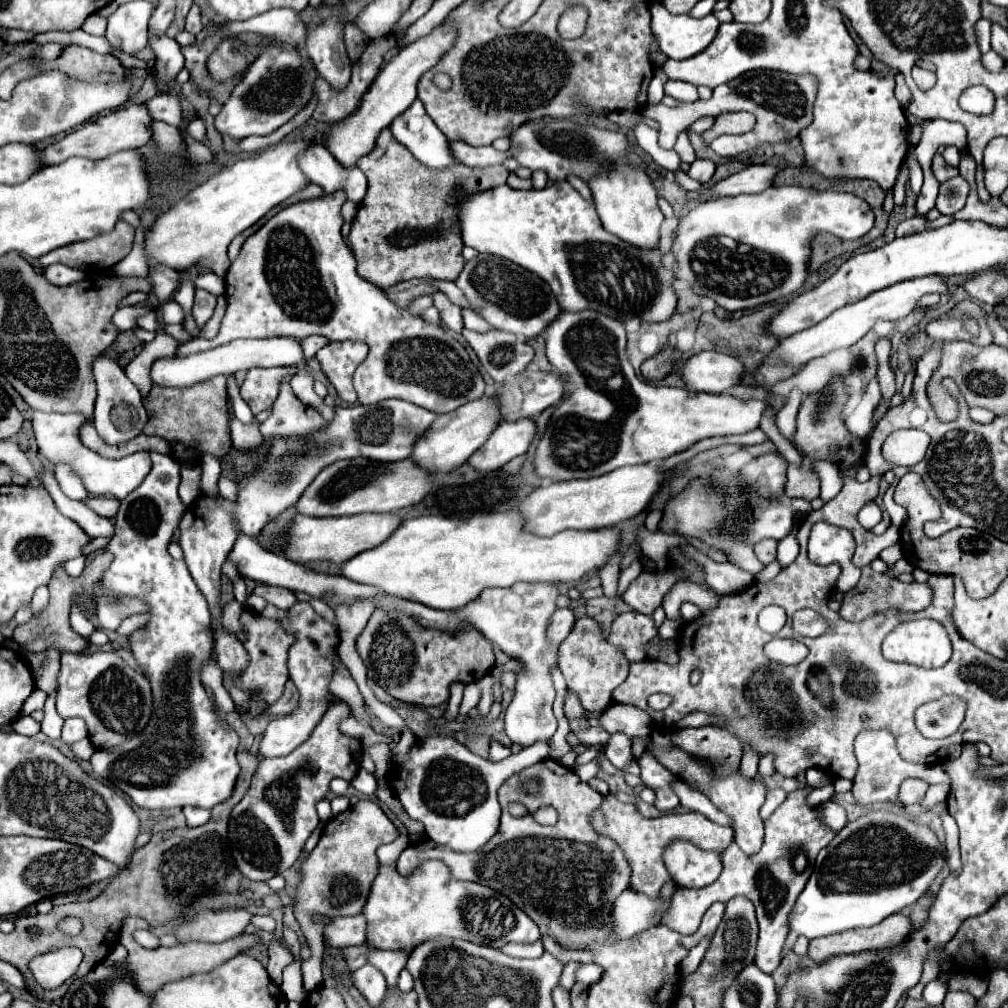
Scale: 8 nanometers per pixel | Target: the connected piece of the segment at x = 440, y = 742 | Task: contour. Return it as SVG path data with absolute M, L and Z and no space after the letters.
M422 738L408 752L408 760L396 768L392 788L412 820L424 824L426 834L436 844L444 844L454 852L474 852L482 848L500 824L500 804L496 798L498 788L522 768L546 760L550 752L548 742L536 742L516 756L494 764L470 752L464 744L452 738Z

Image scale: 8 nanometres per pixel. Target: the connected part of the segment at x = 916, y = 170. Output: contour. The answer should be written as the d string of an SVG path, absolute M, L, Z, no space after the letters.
M910 146L910 150L908 150L906 164L908 164L908 172L910 172L910 188L918 196L920 188L922 188L922 168L918 166L918 160L914 156L914 146Z

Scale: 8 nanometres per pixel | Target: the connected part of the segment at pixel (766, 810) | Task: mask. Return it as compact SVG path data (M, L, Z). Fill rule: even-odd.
M774 788L774 790L770 790L767 792L766 800L764 802L762 808L760 809L760 817L763 821L765 821L773 812L786 800L786 792L782 790L782 788Z

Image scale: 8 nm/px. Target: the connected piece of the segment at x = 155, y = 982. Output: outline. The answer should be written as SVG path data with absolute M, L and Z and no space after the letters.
M240 934L236 938L230 938L226 942L220 944L206 944L206 942L190 942L190 944L176 944L170 948L154 948L154 950L146 950L142 946L138 946L134 940L130 940L130 952L128 958L124 960L126 966L130 966L130 972L134 974L134 982L138 988L146 990L146 992L156 992L160 990L166 982L176 982L194 974L202 974L202 972L210 972L214 968L218 968L222 962L228 962L230 958L234 958L236 954L242 954L250 948L256 948L262 944L262 938L258 934Z

